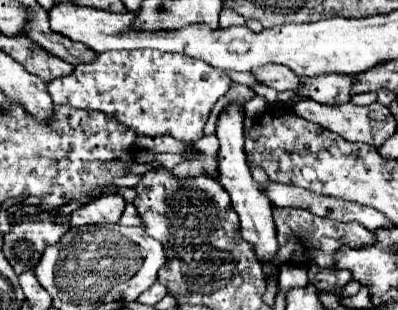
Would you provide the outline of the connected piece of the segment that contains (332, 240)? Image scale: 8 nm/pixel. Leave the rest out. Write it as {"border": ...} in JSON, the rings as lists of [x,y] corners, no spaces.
{"border":[[[273,209],[273,219],[277,225],[277,239],[279,239],[279,257],[277,263],[317,263],[319,267],[333,267],[333,255],[339,247],[361,247],[373,243],[373,233],[359,223],[341,223],[333,219],[321,219],[311,215],[303,209]]]}

